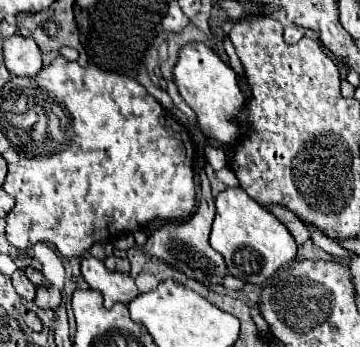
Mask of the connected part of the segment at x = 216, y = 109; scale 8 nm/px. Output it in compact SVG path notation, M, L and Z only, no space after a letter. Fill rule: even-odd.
M203 43L183 45L179 51L179 59L173 67L173 83L177 85L185 103L195 111L197 123L207 137L219 139L225 145L233 143L239 137L237 115L245 103L245 97L239 89L235 71L217 53L213 53Z

